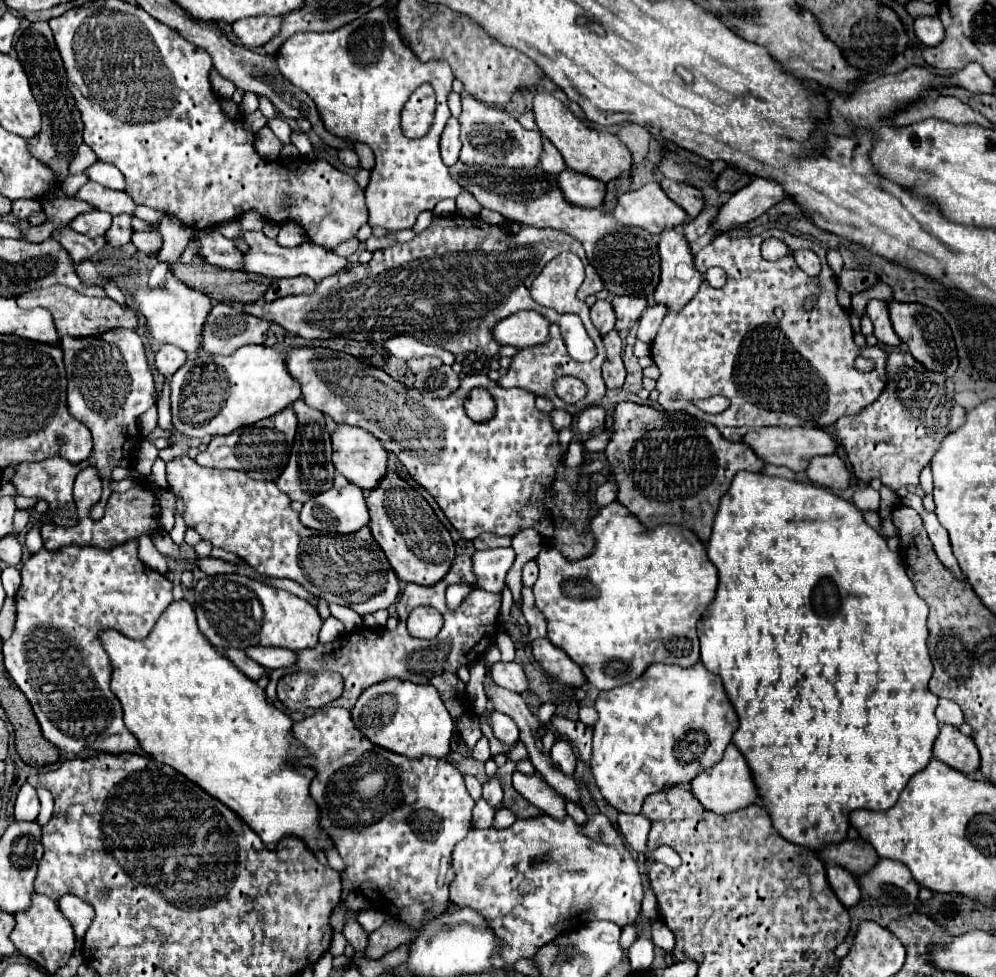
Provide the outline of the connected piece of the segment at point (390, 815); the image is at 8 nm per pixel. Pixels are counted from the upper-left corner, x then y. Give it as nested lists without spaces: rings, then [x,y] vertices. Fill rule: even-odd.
[[[329,707],[305,717],[293,725],[293,735],[307,749],[307,755],[295,759],[295,763],[313,767],[315,771],[311,797],[319,807],[319,825],[329,833],[341,859],[345,861],[345,869],[341,873],[343,899],[349,893],[359,893],[373,907],[379,903],[389,903],[389,911],[385,913],[391,913],[395,919],[409,921],[409,925],[417,925],[425,909],[431,909],[433,913],[447,909],[449,883],[455,875],[451,865],[451,851],[471,827],[471,809],[475,805],[465,789],[465,779],[455,769],[455,765],[445,759],[433,759],[427,755],[421,759],[407,759],[371,743],[355,727],[351,711],[341,707]],[[419,809],[435,813],[439,821],[435,835],[423,833],[429,831],[429,815],[421,817],[421,821],[413,821],[413,813]]]

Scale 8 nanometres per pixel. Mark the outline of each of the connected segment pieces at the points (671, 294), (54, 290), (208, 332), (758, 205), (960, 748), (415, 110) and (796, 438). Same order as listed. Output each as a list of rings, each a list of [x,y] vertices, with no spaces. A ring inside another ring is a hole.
[[[671,227],[661,233],[659,255],[661,281],[653,299],[657,303],[665,303],[669,309],[681,309],[681,305],[699,291],[703,275],[695,269],[689,243],[679,227]]]
[[[53,285],[53,287],[47,287],[47,289],[35,289],[35,291],[21,293],[17,297],[17,305],[23,307],[23,309],[45,307],[55,319],[59,337],[65,337],[65,335],[87,337],[87,335],[97,335],[103,329],[111,329],[111,327],[127,327],[127,329],[137,327],[137,315],[131,309],[121,307],[119,303],[115,303],[109,297],[105,297],[105,299],[85,297],[85,295],[77,293],[75,289],[65,287],[65,285]]]
[[[213,305],[201,331],[201,353],[231,355],[243,345],[263,343],[267,327],[267,321],[241,311],[239,305]]]
[[[755,177],[749,185],[739,189],[719,211],[717,231],[725,233],[737,225],[743,225],[751,219],[757,219],[775,203],[787,197],[783,185],[773,179]]]
[[[941,725],[941,731],[933,745],[933,757],[967,775],[979,769],[977,745],[971,737],[965,737],[955,725]]]
[[[429,83],[419,85],[401,111],[401,127],[407,137],[423,137],[434,119],[436,96]]]
[[[761,427],[759,431],[747,433],[743,437],[743,443],[747,443],[765,463],[785,465],[791,471],[805,471],[811,457],[835,453],[837,447],[835,439],[829,433],[815,427]]]

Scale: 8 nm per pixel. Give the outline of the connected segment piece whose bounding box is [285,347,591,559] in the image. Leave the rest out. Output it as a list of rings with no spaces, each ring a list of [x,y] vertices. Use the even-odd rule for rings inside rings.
[[[289,347],[285,351],[285,365],[291,377],[301,383],[303,399],[309,407],[331,415],[335,423],[357,425],[373,433],[387,451],[393,451],[399,457],[409,475],[435,497],[445,517],[465,539],[475,539],[485,531],[515,535],[525,527],[533,527],[541,533],[545,543],[565,551],[565,557],[577,559],[589,553],[591,537],[585,537],[589,525],[589,499],[575,495],[579,469],[567,471],[563,467],[557,433],[551,429],[549,415],[537,411],[535,393],[521,387],[503,389],[487,375],[467,375],[453,397],[427,399],[421,397],[415,387],[407,389],[393,381],[385,371],[369,367],[353,355],[323,347]],[[475,387],[487,389],[495,399],[495,415],[489,421],[473,421],[465,413],[465,401]]]

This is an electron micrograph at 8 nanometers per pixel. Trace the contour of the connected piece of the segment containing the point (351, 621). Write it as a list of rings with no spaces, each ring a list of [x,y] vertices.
[[[328,604],[330,614],[342,621],[345,626],[346,633],[352,633],[356,628],[363,626],[363,618],[349,607]]]

